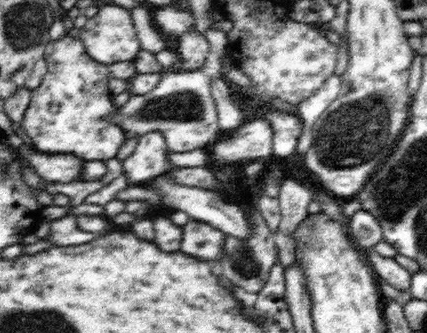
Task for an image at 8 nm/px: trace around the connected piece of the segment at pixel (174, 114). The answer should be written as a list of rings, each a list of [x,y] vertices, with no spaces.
[[[211,27],[205,34],[211,53],[200,69],[167,72],[149,93],[131,96],[124,105],[116,108],[110,122],[124,131],[126,139],[143,137],[145,133],[158,131],[165,138],[166,148],[170,153],[187,153],[210,146],[220,138],[218,113],[210,90],[210,81],[215,76],[221,76],[222,65],[218,54],[227,52],[227,32]]]

